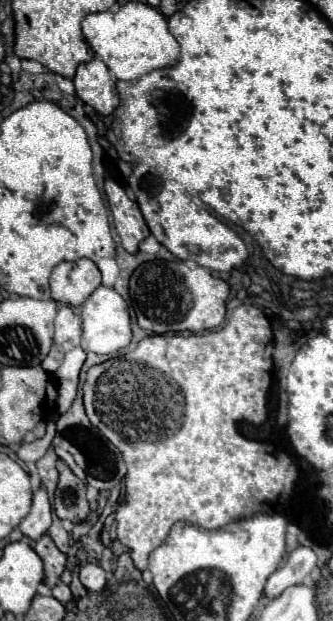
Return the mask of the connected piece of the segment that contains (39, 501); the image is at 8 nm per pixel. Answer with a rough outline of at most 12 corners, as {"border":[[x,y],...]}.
{"border":[[47,491],[33,493],[33,507],[19,523],[29,539],[39,539],[51,525]]}

